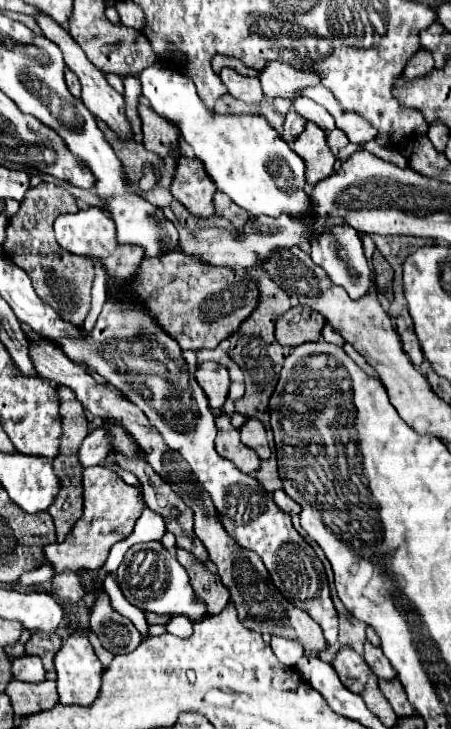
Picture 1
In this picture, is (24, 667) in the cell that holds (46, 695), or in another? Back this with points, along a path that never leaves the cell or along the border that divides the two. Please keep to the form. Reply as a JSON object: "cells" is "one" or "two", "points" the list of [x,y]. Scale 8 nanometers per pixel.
{"cells":"two","points":[[13,679],[29,683],[44,682],[44,680],[46,680]]}

